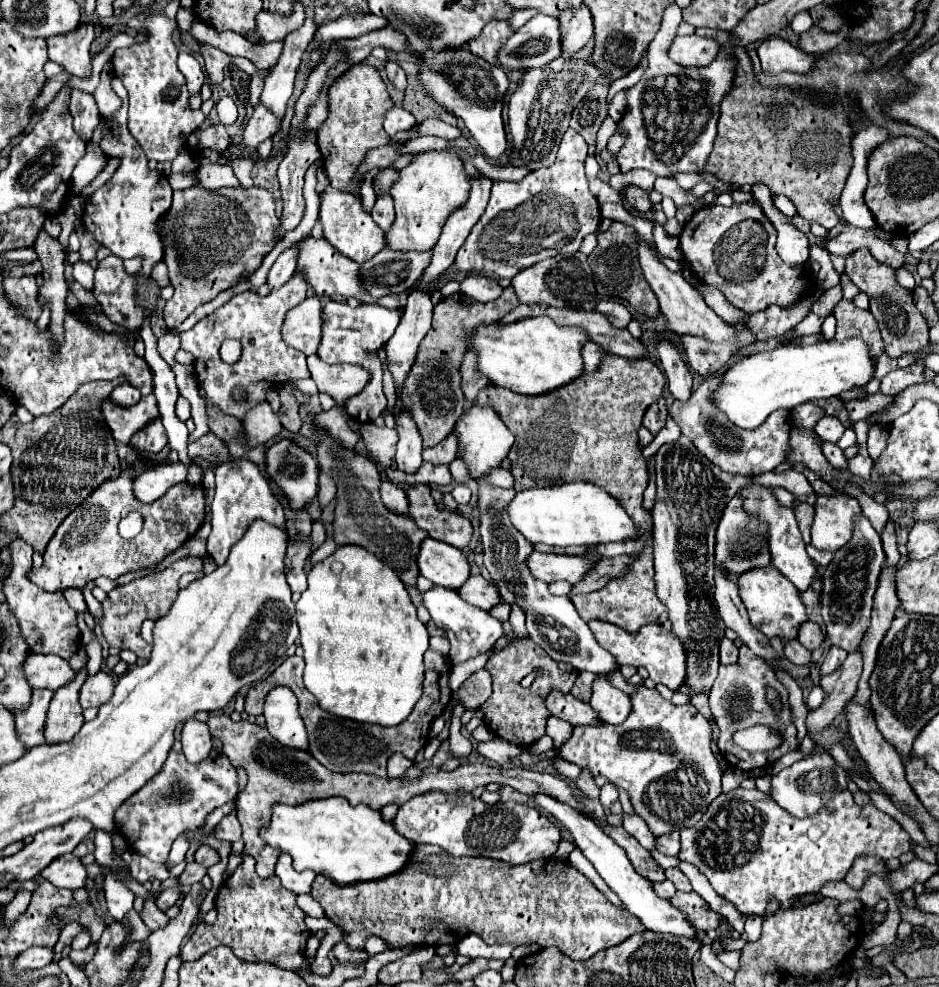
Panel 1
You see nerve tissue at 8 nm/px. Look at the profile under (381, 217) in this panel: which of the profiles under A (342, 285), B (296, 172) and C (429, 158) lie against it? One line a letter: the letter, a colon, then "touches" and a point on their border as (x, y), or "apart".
A: apart
B: apart
C: touches (394, 212)

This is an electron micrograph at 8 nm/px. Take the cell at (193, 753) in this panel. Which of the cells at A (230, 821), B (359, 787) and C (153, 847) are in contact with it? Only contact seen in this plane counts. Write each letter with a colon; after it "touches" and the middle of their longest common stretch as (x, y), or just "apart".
A: apart
B: touches (209, 731)
C: touches (196, 762)

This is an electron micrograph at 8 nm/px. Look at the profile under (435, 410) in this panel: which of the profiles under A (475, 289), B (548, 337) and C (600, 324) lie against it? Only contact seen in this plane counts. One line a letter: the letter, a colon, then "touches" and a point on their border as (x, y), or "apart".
A: touches (480, 300)
B: touches (475, 329)
C: touches (507, 313)

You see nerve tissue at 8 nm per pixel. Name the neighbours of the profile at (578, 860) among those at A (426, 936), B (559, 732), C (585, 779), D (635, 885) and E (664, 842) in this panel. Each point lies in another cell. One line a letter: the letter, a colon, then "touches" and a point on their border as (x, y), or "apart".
A: touches (594, 885)
B: apart
C: apart
D: touches (601, 876)
E: apart

